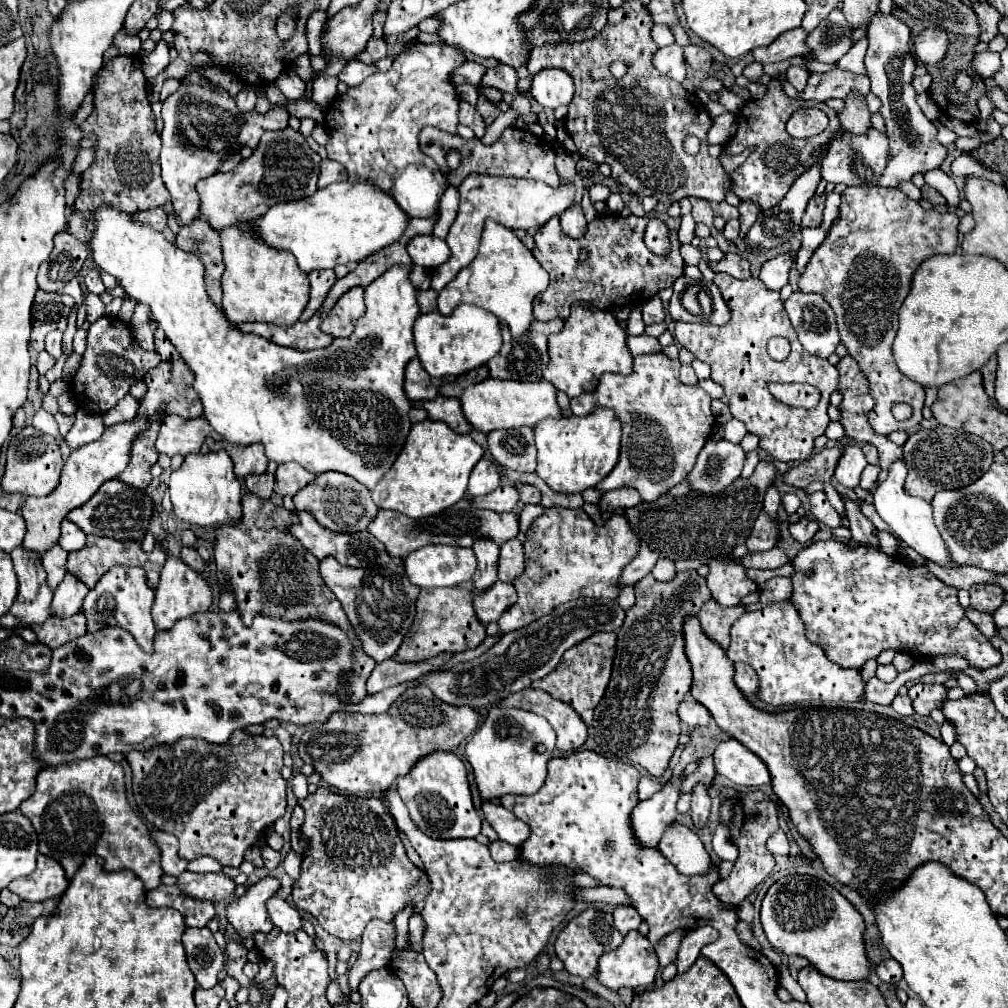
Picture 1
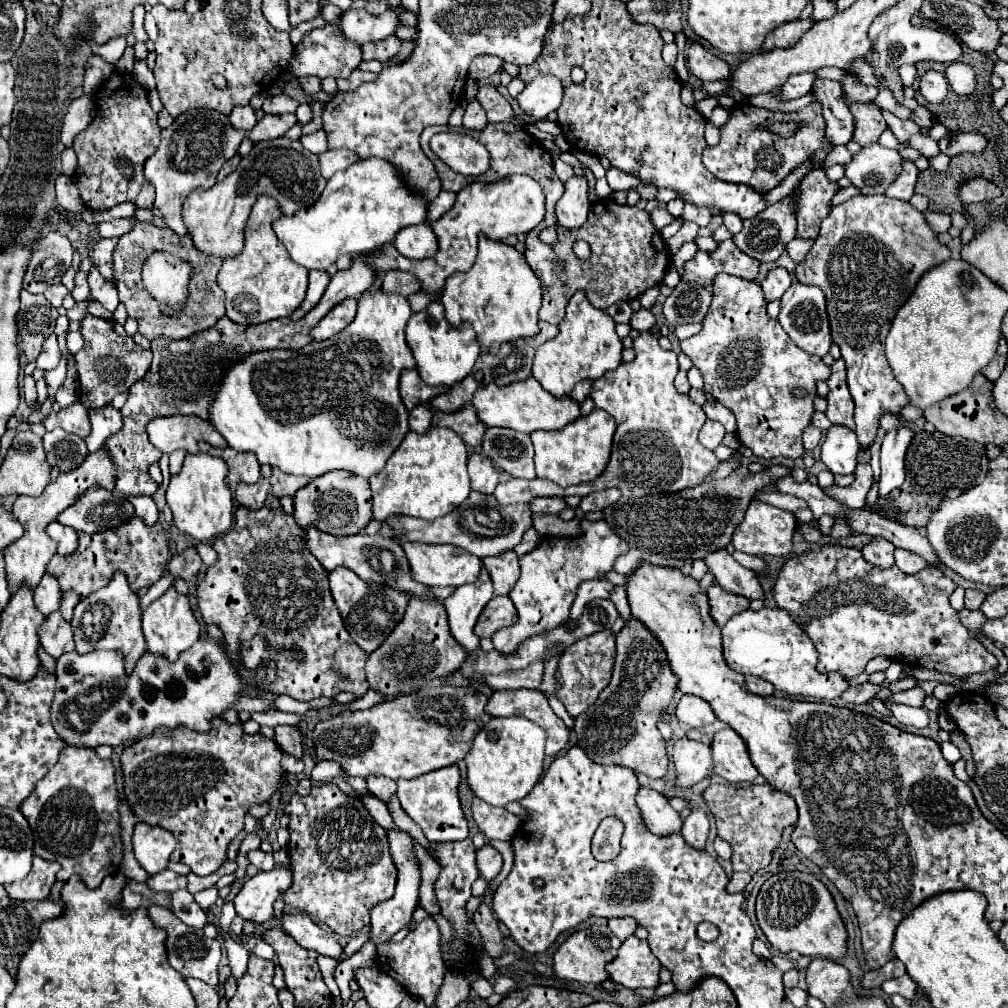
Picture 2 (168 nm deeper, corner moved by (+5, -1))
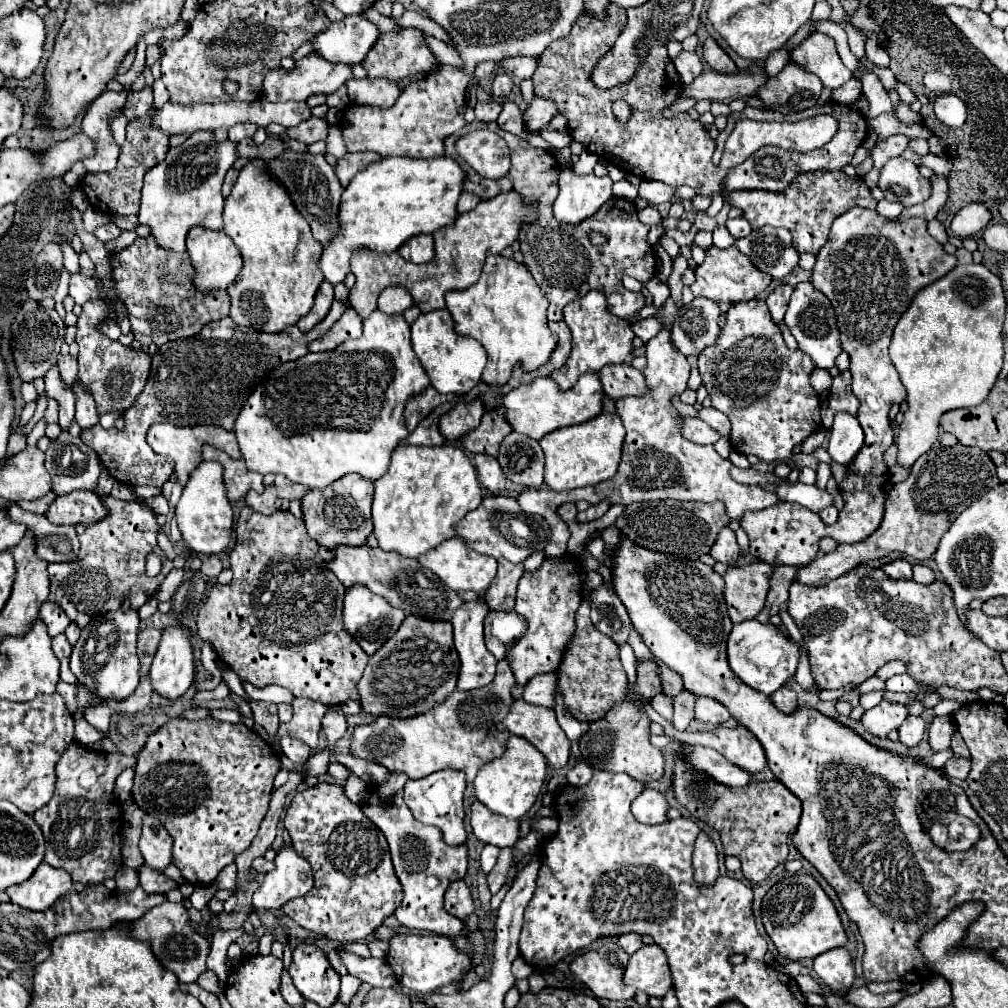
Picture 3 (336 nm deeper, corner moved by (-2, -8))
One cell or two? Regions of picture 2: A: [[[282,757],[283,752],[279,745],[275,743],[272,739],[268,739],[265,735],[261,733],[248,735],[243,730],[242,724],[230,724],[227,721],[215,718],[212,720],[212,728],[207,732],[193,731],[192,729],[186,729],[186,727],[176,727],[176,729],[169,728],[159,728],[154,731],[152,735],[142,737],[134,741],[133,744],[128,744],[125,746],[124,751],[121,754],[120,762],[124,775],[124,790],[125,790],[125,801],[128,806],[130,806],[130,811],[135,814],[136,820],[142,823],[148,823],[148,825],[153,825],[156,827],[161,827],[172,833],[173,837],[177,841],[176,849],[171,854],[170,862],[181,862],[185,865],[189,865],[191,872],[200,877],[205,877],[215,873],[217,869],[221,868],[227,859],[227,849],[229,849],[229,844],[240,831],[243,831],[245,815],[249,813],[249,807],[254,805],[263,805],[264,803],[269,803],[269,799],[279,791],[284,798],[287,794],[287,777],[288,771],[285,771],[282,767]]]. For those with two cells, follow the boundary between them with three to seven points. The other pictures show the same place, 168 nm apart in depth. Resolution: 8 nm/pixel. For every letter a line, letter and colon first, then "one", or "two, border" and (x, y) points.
A: one

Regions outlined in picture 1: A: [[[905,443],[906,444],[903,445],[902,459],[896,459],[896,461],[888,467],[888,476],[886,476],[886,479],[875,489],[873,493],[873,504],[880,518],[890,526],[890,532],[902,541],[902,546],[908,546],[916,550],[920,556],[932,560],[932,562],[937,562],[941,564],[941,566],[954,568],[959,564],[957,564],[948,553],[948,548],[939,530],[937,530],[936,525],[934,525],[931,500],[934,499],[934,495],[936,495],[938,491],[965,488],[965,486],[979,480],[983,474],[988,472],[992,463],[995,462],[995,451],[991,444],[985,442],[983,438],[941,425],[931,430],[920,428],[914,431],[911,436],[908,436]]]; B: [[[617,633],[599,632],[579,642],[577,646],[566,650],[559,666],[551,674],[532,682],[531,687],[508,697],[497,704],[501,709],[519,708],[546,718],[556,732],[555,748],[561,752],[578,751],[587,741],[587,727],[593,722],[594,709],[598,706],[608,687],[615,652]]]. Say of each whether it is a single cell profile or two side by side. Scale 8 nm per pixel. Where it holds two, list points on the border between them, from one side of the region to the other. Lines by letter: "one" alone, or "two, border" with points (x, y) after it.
A: two, border (902, 458), (908, 471), (903, 483), (903, 489), (910, 495), (930, 501)
B: two, border (531, 687), (543, 689), (552, 696), (564, 701), (579, 716), (586, 727)

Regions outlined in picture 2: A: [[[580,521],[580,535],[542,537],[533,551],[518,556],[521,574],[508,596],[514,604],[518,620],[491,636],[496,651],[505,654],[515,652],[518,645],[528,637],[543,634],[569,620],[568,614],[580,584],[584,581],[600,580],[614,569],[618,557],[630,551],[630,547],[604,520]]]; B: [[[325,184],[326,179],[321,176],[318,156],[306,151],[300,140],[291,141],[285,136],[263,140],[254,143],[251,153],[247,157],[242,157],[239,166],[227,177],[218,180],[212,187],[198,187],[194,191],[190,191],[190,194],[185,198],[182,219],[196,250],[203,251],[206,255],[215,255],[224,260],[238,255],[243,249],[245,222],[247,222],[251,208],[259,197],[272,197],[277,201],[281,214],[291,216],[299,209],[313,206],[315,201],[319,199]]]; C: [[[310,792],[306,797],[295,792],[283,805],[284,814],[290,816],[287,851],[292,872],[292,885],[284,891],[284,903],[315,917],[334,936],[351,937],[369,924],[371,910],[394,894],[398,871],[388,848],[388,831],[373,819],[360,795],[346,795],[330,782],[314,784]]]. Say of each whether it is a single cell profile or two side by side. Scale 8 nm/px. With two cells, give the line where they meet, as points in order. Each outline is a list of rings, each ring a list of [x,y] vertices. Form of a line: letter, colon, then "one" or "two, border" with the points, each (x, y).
A: one
B: one
C: one

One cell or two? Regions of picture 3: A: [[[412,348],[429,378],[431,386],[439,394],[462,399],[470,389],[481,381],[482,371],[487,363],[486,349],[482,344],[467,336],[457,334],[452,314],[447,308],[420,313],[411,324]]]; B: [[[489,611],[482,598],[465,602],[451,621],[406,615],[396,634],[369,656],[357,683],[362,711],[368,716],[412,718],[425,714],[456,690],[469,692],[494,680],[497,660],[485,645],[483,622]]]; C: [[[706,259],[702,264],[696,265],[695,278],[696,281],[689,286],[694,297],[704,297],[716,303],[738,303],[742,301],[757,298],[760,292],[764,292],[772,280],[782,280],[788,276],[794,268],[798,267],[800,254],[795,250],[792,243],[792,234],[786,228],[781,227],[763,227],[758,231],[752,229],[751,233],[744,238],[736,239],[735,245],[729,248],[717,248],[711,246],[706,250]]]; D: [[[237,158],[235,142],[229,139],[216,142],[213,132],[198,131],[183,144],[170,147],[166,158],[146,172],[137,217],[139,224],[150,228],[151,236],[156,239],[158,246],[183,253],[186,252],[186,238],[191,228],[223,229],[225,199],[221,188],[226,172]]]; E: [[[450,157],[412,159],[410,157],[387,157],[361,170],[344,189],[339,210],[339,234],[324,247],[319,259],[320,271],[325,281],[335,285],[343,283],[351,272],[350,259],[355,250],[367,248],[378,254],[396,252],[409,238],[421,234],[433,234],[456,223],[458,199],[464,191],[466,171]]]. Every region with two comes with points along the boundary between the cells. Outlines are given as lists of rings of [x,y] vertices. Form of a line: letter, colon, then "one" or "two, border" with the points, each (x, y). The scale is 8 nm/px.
A: one
B: two, border (451, 621), (453, 646), (459, 662), (456, 678), (457, 689)
C: two, border (735, 244), (755, 267), (767, 273), (772, 279)
D: one
E: one

